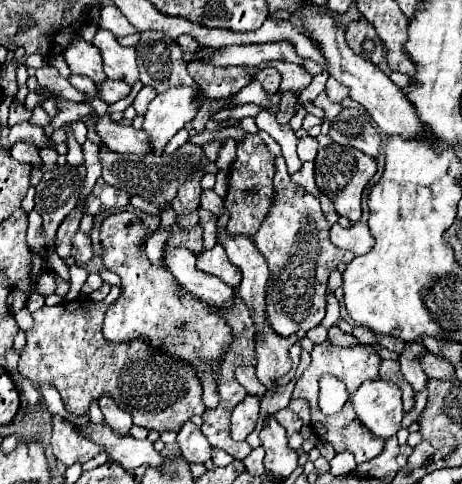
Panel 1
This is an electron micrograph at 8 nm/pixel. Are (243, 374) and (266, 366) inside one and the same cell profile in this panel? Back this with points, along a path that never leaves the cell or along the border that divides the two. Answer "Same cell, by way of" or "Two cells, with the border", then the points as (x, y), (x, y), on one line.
Two cells, with the border (254, 366), (256, 368), (256, 375), (259, 377), (259, 380), (261, 380), (261, 382), (264, 384), (264, 387), (267, 387), (267, 394)

